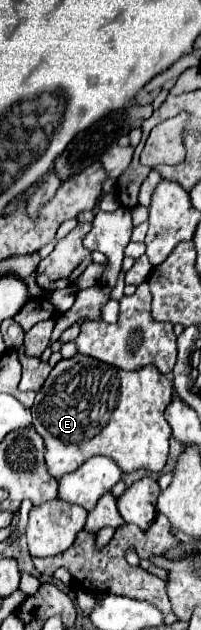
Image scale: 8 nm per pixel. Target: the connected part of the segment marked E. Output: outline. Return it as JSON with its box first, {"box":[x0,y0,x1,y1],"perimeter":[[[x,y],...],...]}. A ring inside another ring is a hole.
{"box":[33,355,173,477],"perimeter":[[[75,355],[71,359],[61,359],[49,373],[43,387],[37,391],[33,411],[33,427],[45,441],[45,463],[47,471],[53,477],[75,471],[93,455],[111,457],[123,473],[133,473],[137,469],[147,469],[154,473],[165,467],[169,454],[171,427],[165,421],[163,413],[173,399],[173,381],[167,375],[161,375],[157,367],[147,365],[139,371],[123,371],[111,365],[105,365],[93,357]],[[87,389],[87,399],[75,399]]]}

